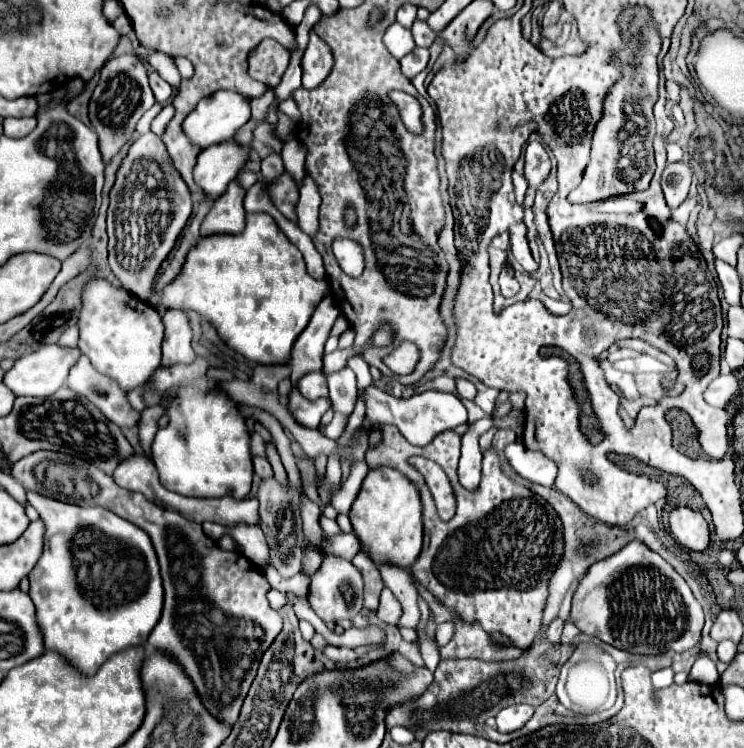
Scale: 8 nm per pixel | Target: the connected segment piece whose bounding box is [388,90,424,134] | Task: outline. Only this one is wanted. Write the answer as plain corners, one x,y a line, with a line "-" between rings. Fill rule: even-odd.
400,90
388,92
388,98
398,108
400,120
406,126
406,130
412,132
412,134
422,134
424,124
422,124
422,106
420,106
420,102
414,96
410,96
406,92
400,92

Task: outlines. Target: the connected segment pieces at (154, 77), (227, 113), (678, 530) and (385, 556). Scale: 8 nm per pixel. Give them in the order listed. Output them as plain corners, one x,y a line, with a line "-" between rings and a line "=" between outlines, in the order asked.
158,72
150,74
150,88
152,88
154,96
156,96
156,102
160,102
160,104
164,104
164,102
168,102
172,98
172,86
166,80
162,80
=
218,90
216,94
204,98
198,102
194,112
184,120
184,132
186,136
198,144
200,148
208,148
210,144
232,140
236,130
242,128
250,120
250,100
234,90
=
678,506
670,510
670,530
674,538
690,550
702,552
710,544
710,530
706,520
700,512
688,506
=
380,466
368,470
360,494
352,504
350,520
362,542
362,550
368,552
376,564
380,564
380,560
392,560
392,564
406,568
418,558
422,548
420,492
416,484
396,468

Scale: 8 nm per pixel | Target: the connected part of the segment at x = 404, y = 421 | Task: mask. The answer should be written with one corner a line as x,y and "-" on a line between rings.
370,386
366,392
366,416
370,418
372,424
398,426
398,430
406,436
406,440
416,444
416,446
424,446
436,434
440,434
444,430
452,430
460,424
466,424
466,420
468,420
468,412
456,394
426,390
422,394
414,394
414,396
404,400
404,398
394,398
376,386

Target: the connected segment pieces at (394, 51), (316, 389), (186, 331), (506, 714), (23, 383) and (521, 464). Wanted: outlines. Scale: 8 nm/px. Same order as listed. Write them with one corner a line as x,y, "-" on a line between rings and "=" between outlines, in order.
394,22
386,28
383,36
384,46
388,48
388,52
396,58
396,60
402,60
406,54
410,54
414,50
414,38
412,38
412,32
408,28
404,28
=
312,372
304,376
298,382
298,388
304,398
308,400
318,400
318,398
328,398
328,386
326,386
326,376
322,372
=
168,310
162,318
166,326
164,342
162,342
162,368
170,368
176,364
192,364
196,354
190,346
192,328
188,324
188,316
182,310
=
514,704
496,714
498,732
514,732
520,730
534,714
534,708
528,704
=
48,344
36,352
30,352
22,358
16,360
16,364
6,372
4,376
4,384
8,384
8,388
12,388
12,392
16,396
52,396
60,386
64,386
70,368
76,364
76,360
80,358
80,348
66,348
60,344
=
514,442
506,446
506,458
514,466
514,470
526,480
542,486
554,486
558,464
544,456
542,452
528,450
524,444

